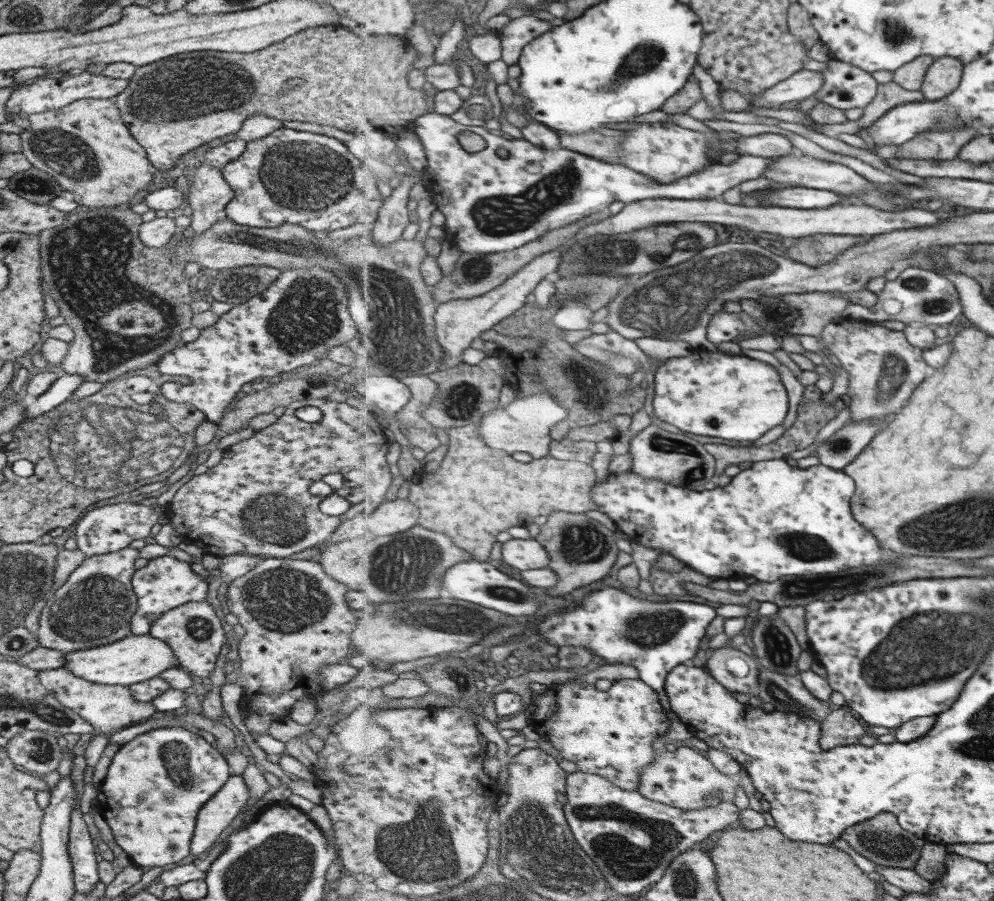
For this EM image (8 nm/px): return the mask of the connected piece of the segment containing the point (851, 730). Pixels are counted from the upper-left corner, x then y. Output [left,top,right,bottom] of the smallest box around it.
[820,706,889,750]

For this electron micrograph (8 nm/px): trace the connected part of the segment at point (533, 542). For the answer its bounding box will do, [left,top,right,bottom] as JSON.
[503,538,552,571]

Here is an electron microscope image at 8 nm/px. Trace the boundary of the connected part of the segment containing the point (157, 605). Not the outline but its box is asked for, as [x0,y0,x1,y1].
[131,555,213,636]

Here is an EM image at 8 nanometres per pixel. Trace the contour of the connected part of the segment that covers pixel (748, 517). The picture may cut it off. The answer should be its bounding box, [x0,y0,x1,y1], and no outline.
[593,459,904,582]

